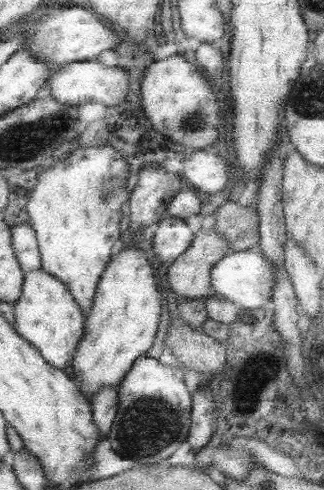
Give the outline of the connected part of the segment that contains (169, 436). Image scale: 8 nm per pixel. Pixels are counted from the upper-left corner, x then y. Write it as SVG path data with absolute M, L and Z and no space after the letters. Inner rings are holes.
M141 356L117 390L118 413L108 431L107 441L122 457L138 463L158 464L186 440L194 454L211 441L214 434L212 399L206 395L204 387L194 393L188 392L180 365L164 366L156 359Z

